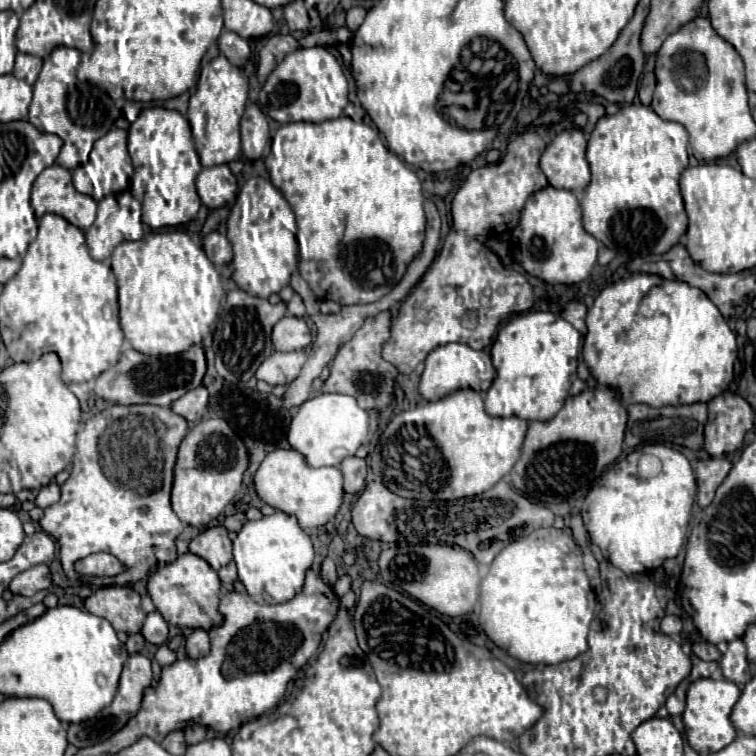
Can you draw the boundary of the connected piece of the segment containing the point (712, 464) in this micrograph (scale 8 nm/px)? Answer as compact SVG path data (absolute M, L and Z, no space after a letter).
M710 457L698 459L696 465L696 481L698 481L698 505L708 507L714 499L718 485L728 475L732 463L726 457Z

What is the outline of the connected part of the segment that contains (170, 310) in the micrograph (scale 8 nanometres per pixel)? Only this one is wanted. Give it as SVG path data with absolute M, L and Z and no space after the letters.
M148 233L140 241L124 241L114 249L110 263L118 279L122 331L136 351L144 355L178 355L190 345L200 343L210 331L210 325L218 319L220 303L226 297L220 275L202 247L198 247L186 233Z

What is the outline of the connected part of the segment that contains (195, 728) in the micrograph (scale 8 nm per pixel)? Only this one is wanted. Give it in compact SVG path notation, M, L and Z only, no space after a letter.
M188 725L188 727L184 729L184 735L186 735L186 743L188 743L188 745L196 745L196 743L204 741L204 737L206 737L206 727L202 727L202 725Z

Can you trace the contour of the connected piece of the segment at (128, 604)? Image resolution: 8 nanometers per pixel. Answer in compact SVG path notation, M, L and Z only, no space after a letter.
M100 587L84 601L86 611L104 617L116 631L138 633L146 613L140 609L140 595L130 587Z

